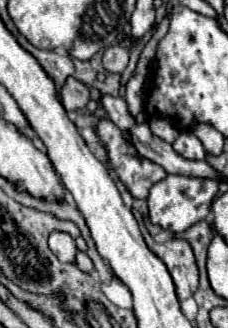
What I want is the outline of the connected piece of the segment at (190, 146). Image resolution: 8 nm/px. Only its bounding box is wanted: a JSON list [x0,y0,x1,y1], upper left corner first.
[173,133,205,159]

